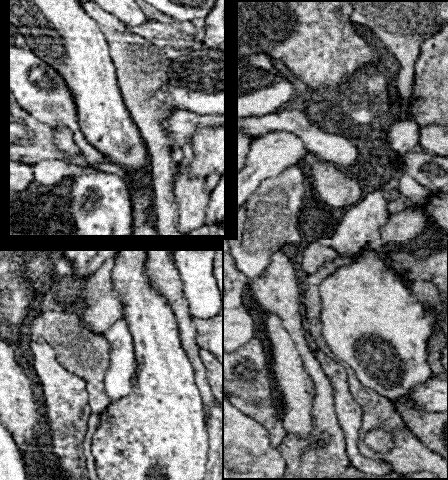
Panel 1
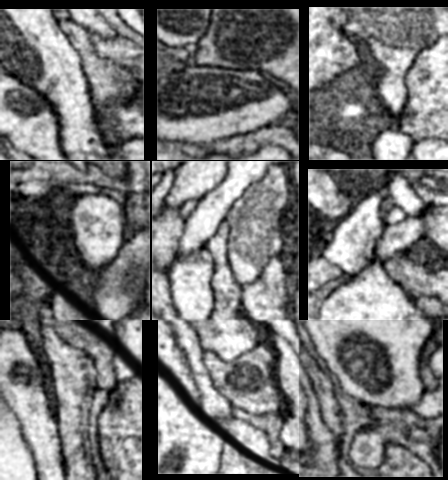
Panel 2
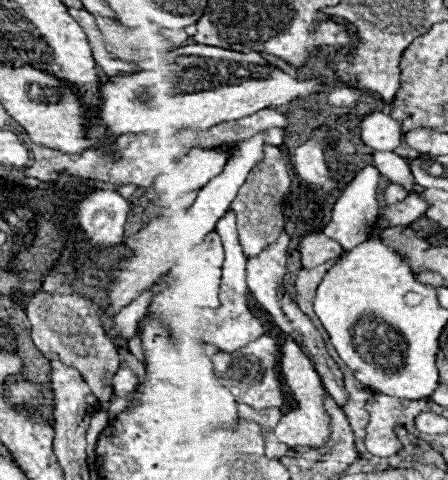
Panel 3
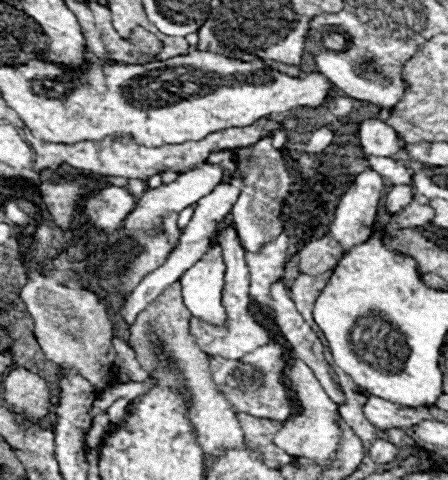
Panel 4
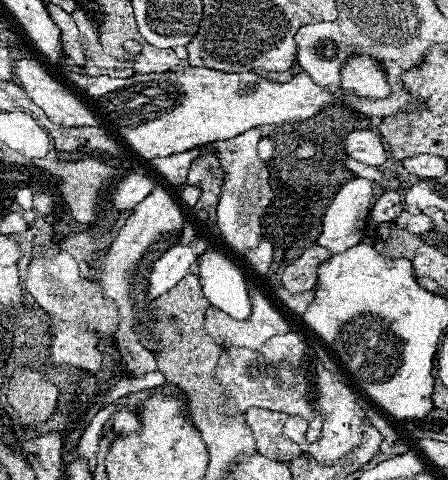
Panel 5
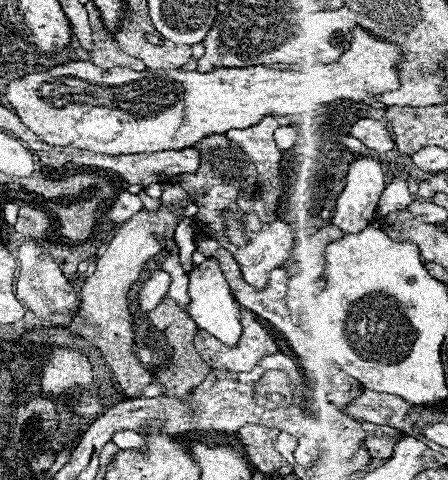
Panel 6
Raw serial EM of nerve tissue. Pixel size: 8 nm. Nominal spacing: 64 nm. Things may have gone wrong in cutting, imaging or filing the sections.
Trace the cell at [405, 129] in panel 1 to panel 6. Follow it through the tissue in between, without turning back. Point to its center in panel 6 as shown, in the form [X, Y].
[374, 135]

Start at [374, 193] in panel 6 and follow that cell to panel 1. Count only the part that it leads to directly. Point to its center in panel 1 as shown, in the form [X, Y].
[359, 232]

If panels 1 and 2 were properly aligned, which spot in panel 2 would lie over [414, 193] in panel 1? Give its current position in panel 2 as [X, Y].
[406, 205]

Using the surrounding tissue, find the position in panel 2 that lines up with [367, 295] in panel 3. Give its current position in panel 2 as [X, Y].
[369, 319]

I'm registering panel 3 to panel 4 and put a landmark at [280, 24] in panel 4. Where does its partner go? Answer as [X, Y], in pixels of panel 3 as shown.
[279, 18]

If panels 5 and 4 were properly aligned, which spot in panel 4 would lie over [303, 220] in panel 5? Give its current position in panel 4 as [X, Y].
[318, 206]

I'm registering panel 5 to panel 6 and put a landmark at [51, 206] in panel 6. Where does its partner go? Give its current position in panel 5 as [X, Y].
[65, 187]

